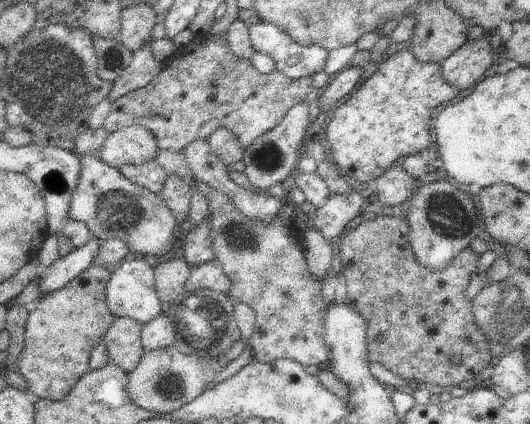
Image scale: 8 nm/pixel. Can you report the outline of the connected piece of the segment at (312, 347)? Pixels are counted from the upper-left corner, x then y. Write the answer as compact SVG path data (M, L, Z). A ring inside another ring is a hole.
M197 181L197 184L208 198L210 239L212 250L216 254L215 261L232 282L232 290L227 295L234 305L248 304L256 314L256 323L248 342L253 350L253 358L262 363L291 359L304 367L328 361L331 358L331 349L324 337L327 313L323 304L321 282L310 275L303 249L288 235L280 214L272 217L271 223L263 225L260 221L247 218L225 193L203 182Z

